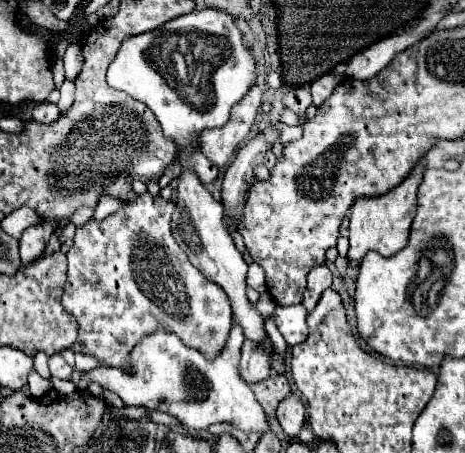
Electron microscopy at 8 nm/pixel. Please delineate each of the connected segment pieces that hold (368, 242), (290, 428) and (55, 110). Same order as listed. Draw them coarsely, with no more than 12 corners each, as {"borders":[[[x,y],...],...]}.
{"borders":[[[423,159],[381,197],[351,207],[349,253],[395,255],[409,243]],[[297,395],[281,401],[277,421],[289,437],[305,425],[305,405]],[[39,103],[33,109],[33,121],[41,125],[59,119],[59,107]]]}

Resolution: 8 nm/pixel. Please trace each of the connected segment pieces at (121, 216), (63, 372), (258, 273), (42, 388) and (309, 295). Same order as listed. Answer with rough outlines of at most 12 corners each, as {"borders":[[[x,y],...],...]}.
{"borders":[[[133,195],[77,227],[73,351],[125,367],[161,325],[215,357],[229,299]],[[61,353],[49,357],[51,377],[69,379],[73,369]],[[255,262],[248,265],[246,283],[259,293],[267,290],[265,273]],[[37,371],[29,373],[27,389],[33,397],[51,391],[51,379],[43,379]],[[327,265],[311,269],[303,305],[309,313],[331,287]]]}

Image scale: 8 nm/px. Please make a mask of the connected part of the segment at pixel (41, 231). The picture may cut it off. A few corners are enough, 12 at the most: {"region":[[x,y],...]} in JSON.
{"region":[[49,221],[25,229],[19,239],[21,261],[35,261],[59,227]]}

